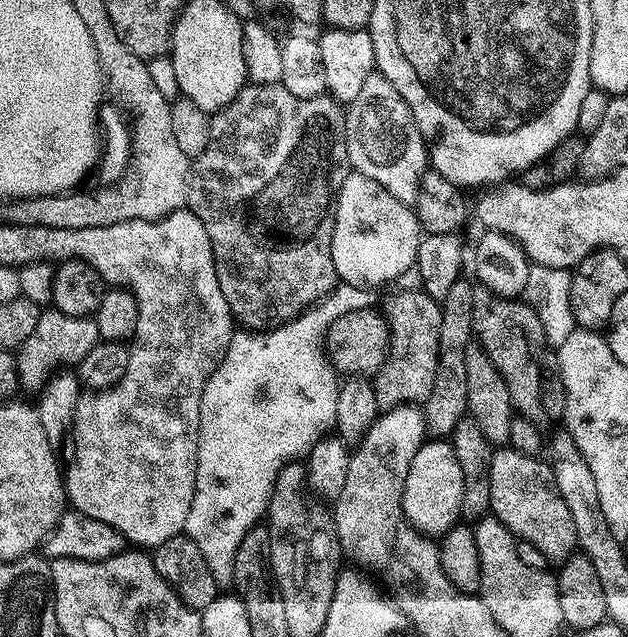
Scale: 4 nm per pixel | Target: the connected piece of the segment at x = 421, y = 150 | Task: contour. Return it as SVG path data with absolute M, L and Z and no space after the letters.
M371 72L360 87L356 100L345 107L346 147L351 167L388 188L396 200L413 204L418 195L420 176L428 168L426 142L418 130L416 120L400 92L392 88L387 78Z

